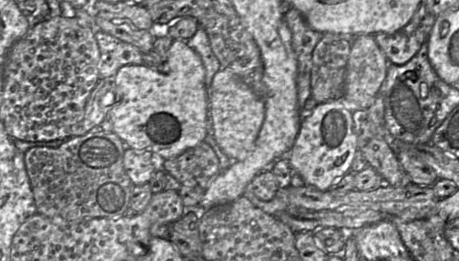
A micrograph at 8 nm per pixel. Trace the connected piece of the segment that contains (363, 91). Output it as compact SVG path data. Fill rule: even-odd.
M359 35L351 41L343 100L351 112L364 112L378 95L381 85L386 79L389 61L376 43L373 35Z

